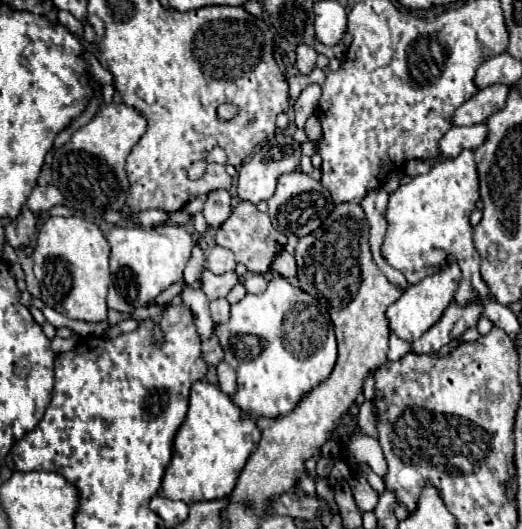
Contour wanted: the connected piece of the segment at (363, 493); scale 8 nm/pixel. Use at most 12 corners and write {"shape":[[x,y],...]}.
{"shape":[[362,475],[352,479],[354,501],[362,513],[374,511],[378,493]]}

